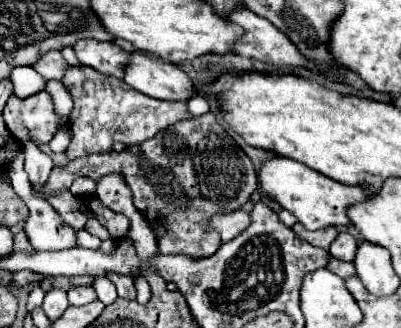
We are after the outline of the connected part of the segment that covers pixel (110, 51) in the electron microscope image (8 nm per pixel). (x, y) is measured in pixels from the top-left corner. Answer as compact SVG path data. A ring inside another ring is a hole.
M78 41L74 51L82 61L82 65L88 65L108 77L124 79L124 67L130 65L130 53L126 53L114 43Z

